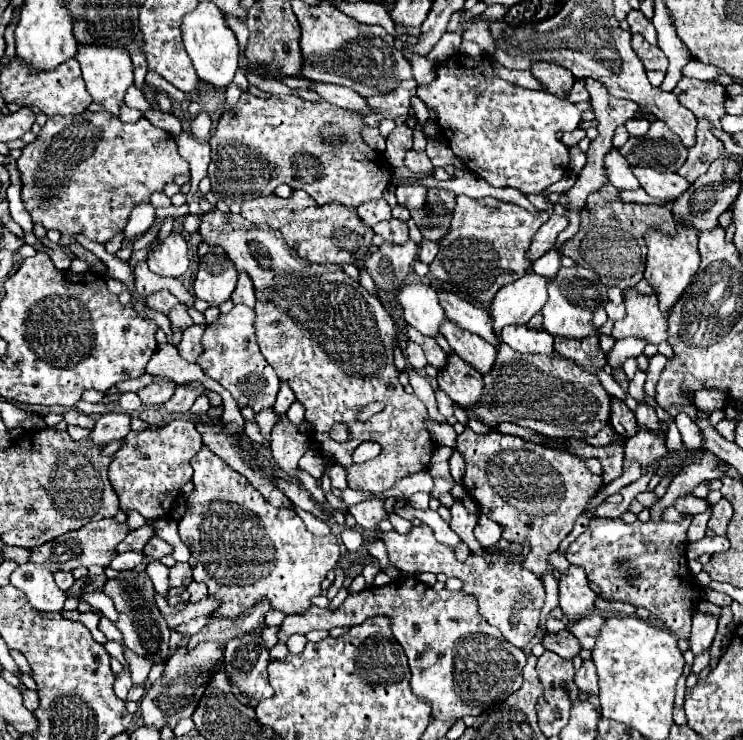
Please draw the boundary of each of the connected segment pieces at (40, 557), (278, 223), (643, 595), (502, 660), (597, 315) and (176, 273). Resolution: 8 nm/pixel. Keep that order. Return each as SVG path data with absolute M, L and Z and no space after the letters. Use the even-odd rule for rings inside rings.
M99 520L99 522L91 522L85 524L83 528L63 534L59 538L55 538L53 542L47 542L39 548L31 550L31 562L35 564L45 564L49 566L51 572L71 572L77 566L91 566L91 564L99 564L99 566L109 566L113 556L117 556L117 544L123 540L123 536L127 536L127 530L131 532L131 528L123 522L115 522L115 520Z
M293 190L289 198L269 194L243 202L241 216L253 224L273 226L285 236L285 242L295 248L299 256L317 264L353 264L357 258L363 258L367 254L373 240L373 228L359 220L355 208L347 208L339 202L317 206L315 200L303 190Z
M685 516L679 522L636 520L633 524L625 524L619 518L593 518L587 530L571 542L565 556L571 564L585 568L589 582L603 590L601 596L605 600L621 600L633 606L643 606L673 634L679 638L689 638L693 616L691 608L695 610L703 596L703 590L695 578L693 584L685 584L691 580L685 558L687 528L691 520L691 516Z
M397 578L383 588L373 586L349 594L335 612L311 606L303 614L287 616L281 624L279 640L287 642L291 634L307 634L311 630L357 626L373 616L387 616L391 620L391 632L409 660L411 690L431 702L435 720L479 716L489 706L507 700L507 696L517 692L523 684L521 668L527 660L525 652L505 642L503 634L479 616L473 596L463 590L451 592L445 588L435 592L415 578Z
M559 268L555 278L549 280L549 296L547 302L541 308L543 314L543 326L553 336L567 336L567 338L585 338L589 334L597 334L597 328L607 320L605 302L607 302L607 288L601 284L601 280L581 268Z
M173 232L165 238L165 242L149 254L147 258L149 270L159 276L179 278L189 268L189 252L183 234Z

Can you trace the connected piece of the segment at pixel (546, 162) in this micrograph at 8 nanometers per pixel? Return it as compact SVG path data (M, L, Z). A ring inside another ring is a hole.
M454 56L437 66L435 80L431 84L419 86L417 96L437 112L437 122L443 130L443 138L453 154L463 160L469 172L477 174L491 186L511 186L527 196L539 194L563 178L569 166L569 148L557 138L557 132L571 132L581 120L581 112L569 100L557 100L557 96L551 96L549 92L525 90L495 74L485 74L482 59L475 61L469 57L467 66L464 58L461 58L459 64Z

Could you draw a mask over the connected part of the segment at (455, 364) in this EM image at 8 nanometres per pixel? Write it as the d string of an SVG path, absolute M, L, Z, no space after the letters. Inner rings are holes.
M457 354L447 356L447 364L437 376L439 388L459 406L475 404L483 394L483 376Z

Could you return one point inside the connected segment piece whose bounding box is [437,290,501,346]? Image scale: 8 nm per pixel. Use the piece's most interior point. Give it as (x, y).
(460, 311)

